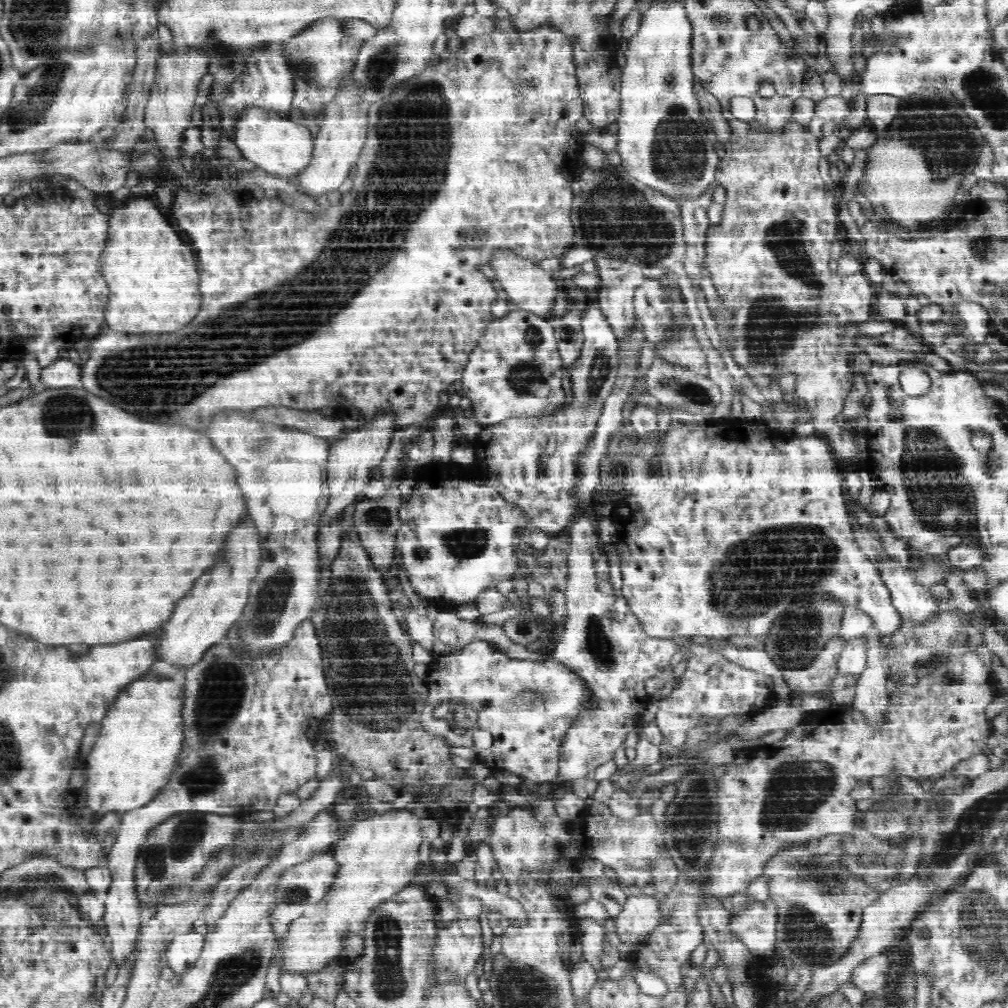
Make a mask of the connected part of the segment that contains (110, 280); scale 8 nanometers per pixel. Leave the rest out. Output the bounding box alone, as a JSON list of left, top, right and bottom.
[100,198,200,332]

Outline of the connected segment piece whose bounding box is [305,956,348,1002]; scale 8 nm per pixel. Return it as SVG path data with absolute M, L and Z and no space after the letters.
M340 956L328 964L326 968L305 975L308 979L309 991L316 997L334 1002L338 998L338 994L344 990L346 968L348 968L347 959Z

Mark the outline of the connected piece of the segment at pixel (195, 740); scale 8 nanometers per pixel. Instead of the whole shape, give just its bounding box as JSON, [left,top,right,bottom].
[102,619,332,964]

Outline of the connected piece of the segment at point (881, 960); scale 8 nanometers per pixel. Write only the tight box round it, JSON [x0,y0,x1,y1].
[849,950,890,998]

